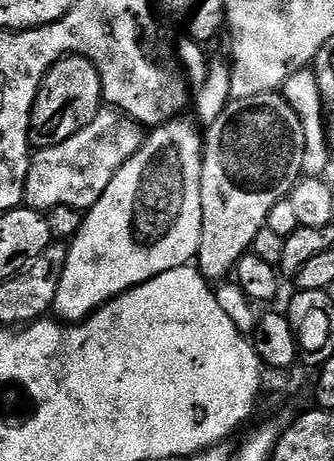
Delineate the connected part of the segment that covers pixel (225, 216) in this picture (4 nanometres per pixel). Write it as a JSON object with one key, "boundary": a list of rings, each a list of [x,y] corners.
{"boundary":[[[269,93],[258,97],[242,97],[228,102],[214,125],[203,136],[202,161],[202,237],[198,270],[209,281],[224,281],[233,274],[242,256],[249,254],[252,243],[266,227],[270,209],[292,192],[304,168],[304,135],[297,118],[283,94]]]}

